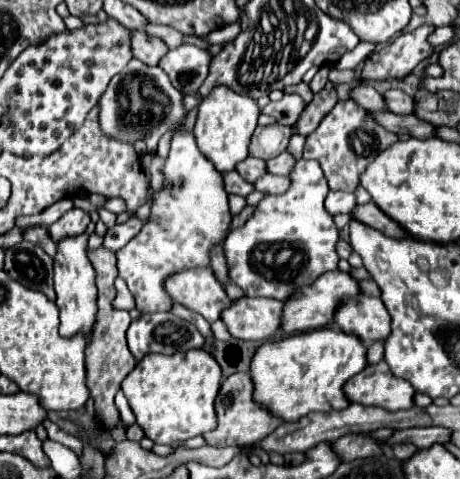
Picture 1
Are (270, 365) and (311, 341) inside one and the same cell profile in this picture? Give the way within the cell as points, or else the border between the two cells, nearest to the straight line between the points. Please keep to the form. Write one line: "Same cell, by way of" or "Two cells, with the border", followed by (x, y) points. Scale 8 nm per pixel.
Same cell, by way of (289, 349)

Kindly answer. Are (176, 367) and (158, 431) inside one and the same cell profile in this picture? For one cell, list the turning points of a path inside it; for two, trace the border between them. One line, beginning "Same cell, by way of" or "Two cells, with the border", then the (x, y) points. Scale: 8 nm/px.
Same cell, by way of (170, 401)

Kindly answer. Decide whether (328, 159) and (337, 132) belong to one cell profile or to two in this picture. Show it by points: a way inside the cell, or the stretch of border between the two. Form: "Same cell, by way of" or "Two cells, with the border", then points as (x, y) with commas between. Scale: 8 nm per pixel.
Same cell, by way of (341, 150)

